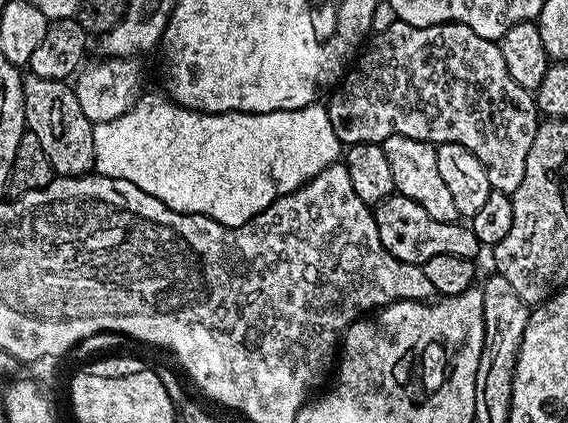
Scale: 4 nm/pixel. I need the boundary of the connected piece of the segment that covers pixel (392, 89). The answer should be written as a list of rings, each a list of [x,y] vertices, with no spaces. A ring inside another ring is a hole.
[[[395,21],[388,25],[388,29],[377,32],[361,48],[330,97],[326,112],[332,121],[332,133],[336,133],[343,145],[381,144],[393,135],[435,145],[464,145],[464,149],[476,153],[480,165],[484,165],[491,188],[508,196],[513,196],[520,181],[524,181],[528,149],[532,149],[540,122],[535,96],[512,81],[512,73],[508,73],[504,65],[501,46],[495,40],[478,36],[468,25],[458,23],[417,27]]]

